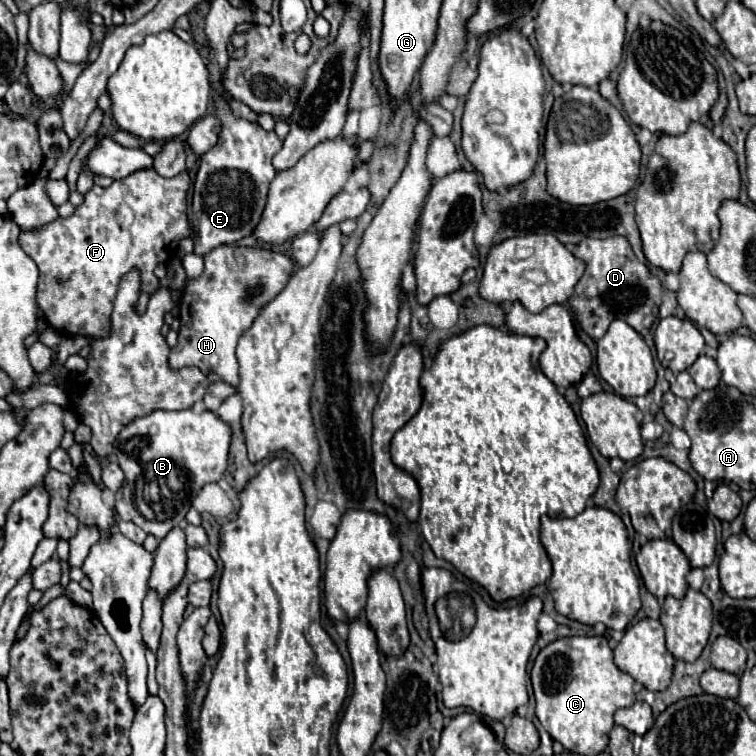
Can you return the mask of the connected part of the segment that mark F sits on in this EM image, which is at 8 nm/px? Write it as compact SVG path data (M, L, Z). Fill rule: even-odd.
M153 168L139 170L127 178L113 180L109 188L93 186L85 194L83 204L75 208L73 216L57 218L55 222L35 232L21 232L19 236L21 248L39 266L37 304L41 306L49 326L57 334L87 336L93 340L107 338L111 332L109 324L119 282L131 270L139 270L141 292L153 294L161 286L159 278L153 274L155 266L169 262L175 256L179 242L191 234L187 220L187 190L189 190L187 172L175 178L163 178Z

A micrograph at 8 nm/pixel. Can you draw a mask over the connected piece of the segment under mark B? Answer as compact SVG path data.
M155 410L147 416L131 420L131 424L127 424L119 432L113 444L113 456L119 462L121 470L125 472L123 486L115 492L117 516L121 520L137 524L139 528L143 528L143 532L153 534L159 540L165 538L177 524L183 522L195 494L207 482L217 482L223 476L227 468L229 442L231 442L231 428L209 410L201 414L195 414L191 410L179 410L179 412Z

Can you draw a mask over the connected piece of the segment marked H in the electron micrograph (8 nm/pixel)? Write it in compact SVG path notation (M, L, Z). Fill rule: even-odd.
M219 246L207 252L205 256L205 270L201 276L191 278L179 300L179 342L175 348L171 348L169 356L169 366L173 370L185 368L185 366L197 366L203 374L215 372L221 376L223 382L231 384L233 388L239 386L239 364L235 358L235 348L237 340L241 338L247 328L255 322L255 316L285 288L289 276L293 272L293 262L289 256L281 252L273 252L267 248L253 248L253 246Z

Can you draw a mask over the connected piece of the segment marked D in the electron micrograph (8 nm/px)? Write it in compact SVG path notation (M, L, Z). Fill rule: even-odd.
M611 236L603 240L587 238L577 244L575 256L585 262L587 270L583 278L577 282L573 296L569 298L569 306L587 336L599 340L605 336L609 324L613 320L625 320L637 332L651 328L659 314L661 304L661 282L655 278L645 264L641 264L629 242L623 236Z

